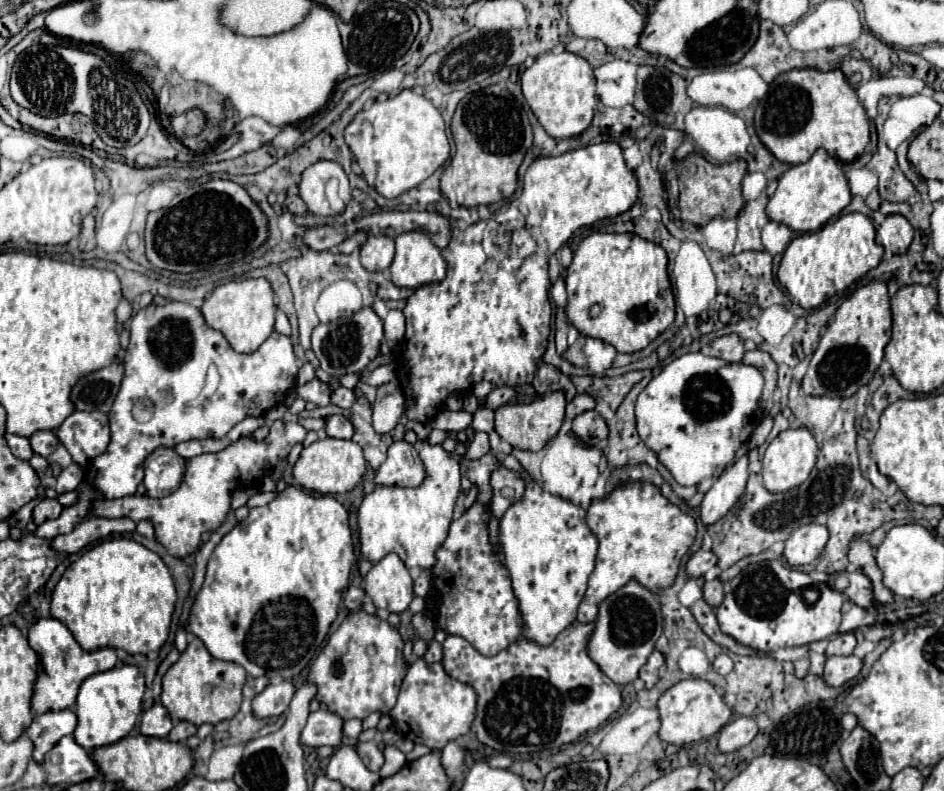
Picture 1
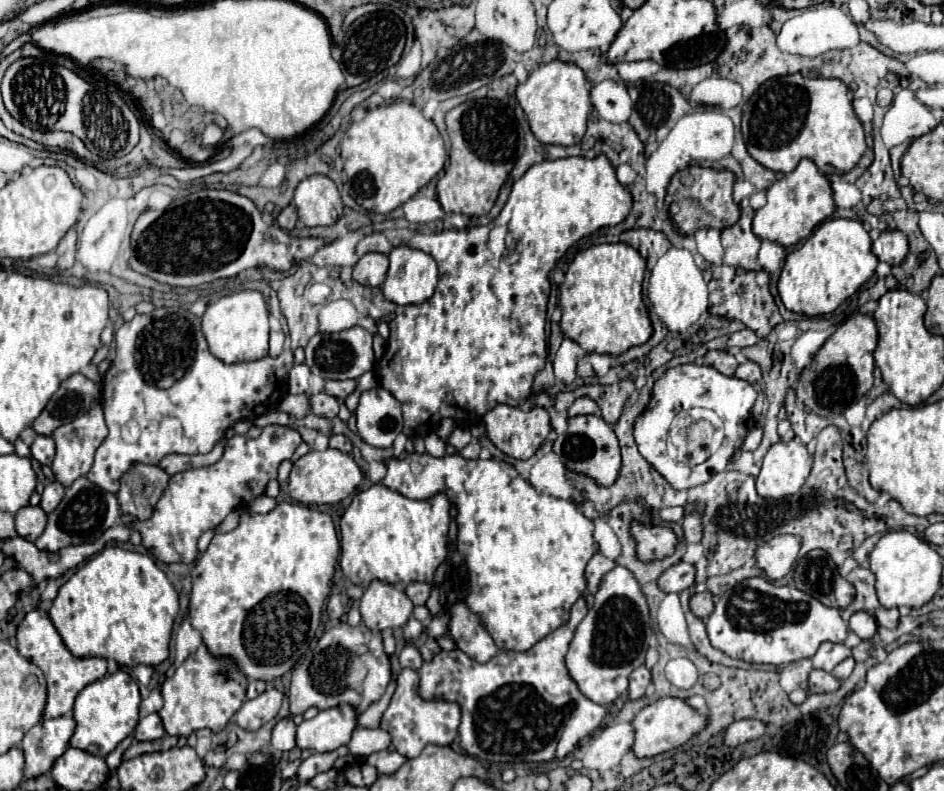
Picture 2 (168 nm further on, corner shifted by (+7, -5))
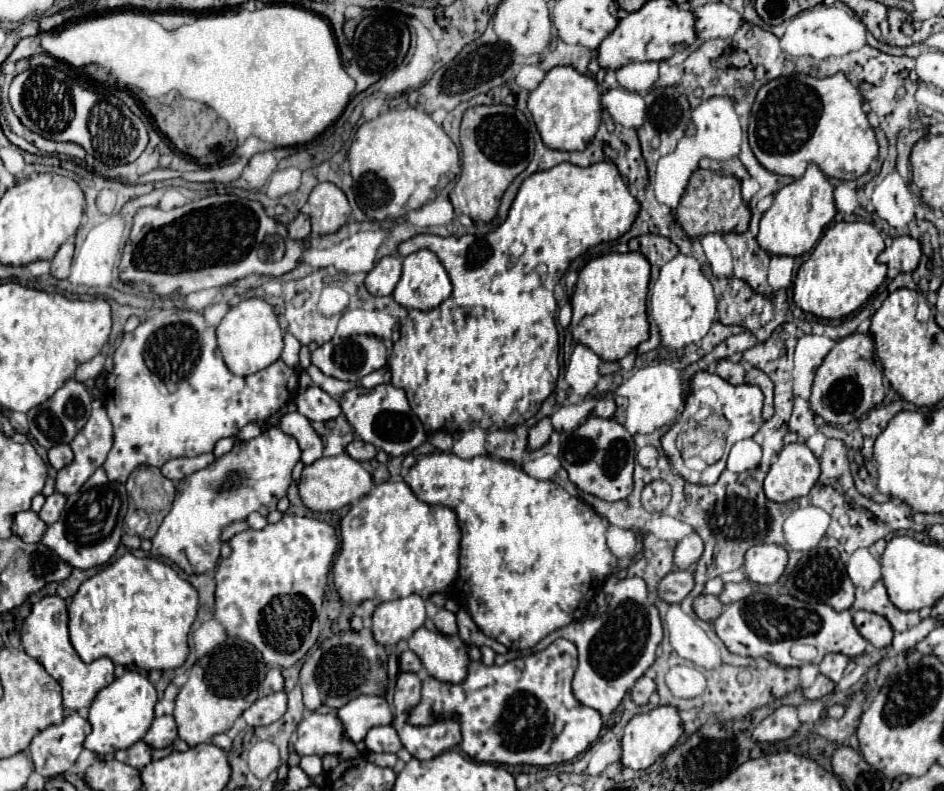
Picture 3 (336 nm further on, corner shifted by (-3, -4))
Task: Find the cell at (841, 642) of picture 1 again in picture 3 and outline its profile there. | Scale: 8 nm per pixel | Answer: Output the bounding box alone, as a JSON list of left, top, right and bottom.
[819,653,851,683]

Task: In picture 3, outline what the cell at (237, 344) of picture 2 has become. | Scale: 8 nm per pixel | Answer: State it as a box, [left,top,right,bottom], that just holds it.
[217,297,283,375]

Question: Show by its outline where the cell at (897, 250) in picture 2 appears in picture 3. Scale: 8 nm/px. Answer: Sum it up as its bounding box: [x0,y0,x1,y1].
[879,235,921,271]

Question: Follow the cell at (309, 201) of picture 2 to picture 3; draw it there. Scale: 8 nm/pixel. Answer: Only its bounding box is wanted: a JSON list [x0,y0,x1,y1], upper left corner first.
[309,183,351,235]

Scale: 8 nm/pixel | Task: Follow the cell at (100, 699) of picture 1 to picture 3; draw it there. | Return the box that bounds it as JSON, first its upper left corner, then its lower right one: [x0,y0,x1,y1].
[85,671,157,757]

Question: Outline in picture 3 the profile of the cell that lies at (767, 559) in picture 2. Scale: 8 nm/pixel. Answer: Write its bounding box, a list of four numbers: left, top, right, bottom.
[745,543,789,585]

